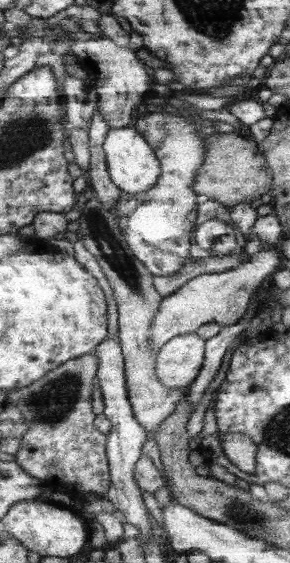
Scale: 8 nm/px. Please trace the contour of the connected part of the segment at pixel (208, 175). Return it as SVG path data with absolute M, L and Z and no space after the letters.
M218 132L206 136L205 143L205 161L193 184L197 194L205 194L210 200L221 202L229 208L241 202L251 203L264 194L271 194L274 172L261 153L258 141L254 141L246 133Z

